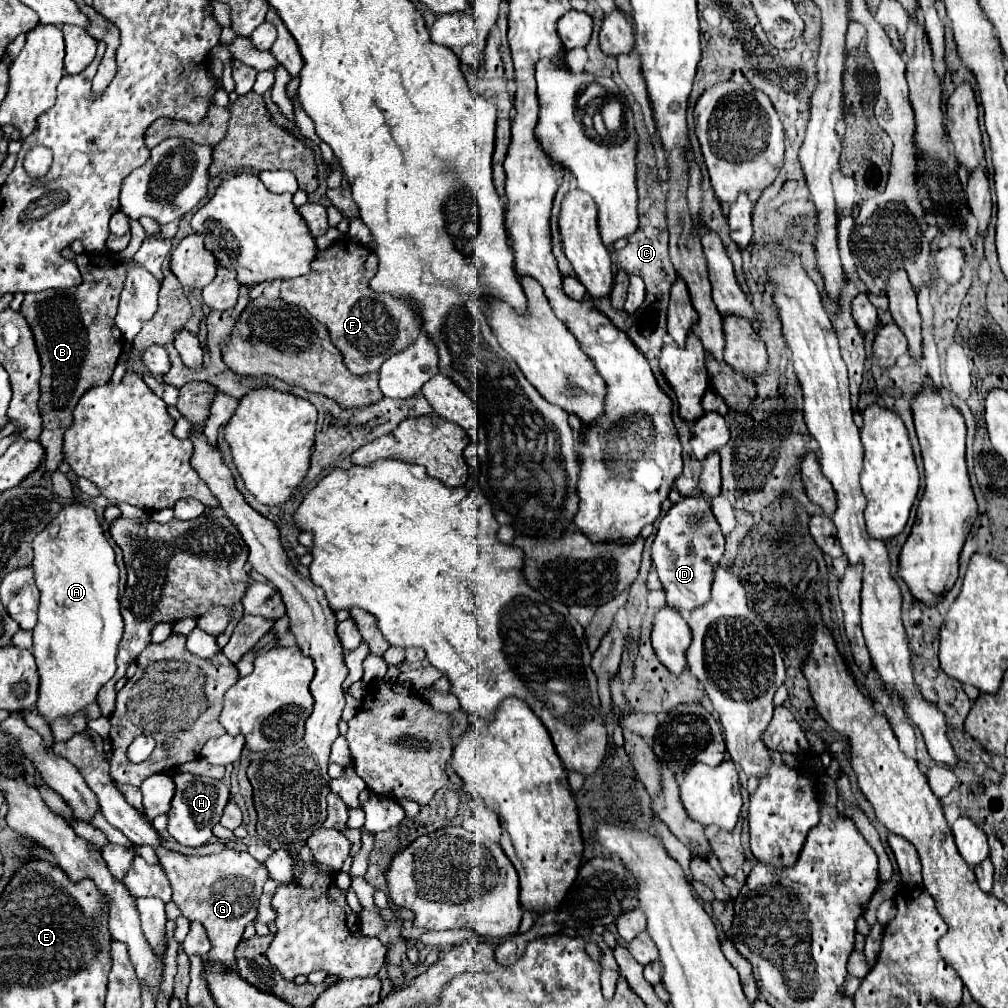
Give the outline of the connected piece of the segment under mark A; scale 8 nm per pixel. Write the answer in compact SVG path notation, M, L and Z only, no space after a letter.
M78 502L62 504L58 516L54 516L54 520L34 538L32 548L32 570L36 586L40 588L38 624L34 626L32 646L32 654L40 672L40 694L36 708L48 718L48 722L56 720L58 716L70 718L80 710L86 710L88 720L96 719L101 716L101 710L96 704L96 694L116 672L116 646L122 638L124 628L118 600L116 554L104 536L96 512Z

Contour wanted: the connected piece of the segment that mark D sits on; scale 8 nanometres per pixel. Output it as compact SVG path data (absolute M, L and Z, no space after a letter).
M692 496L676 502L660 520L652 542L652 562L666 592L666 604L678 612L692 612L710 600L710 584L714 582L714 566L724 554L724 536L712 516L706 498Z

